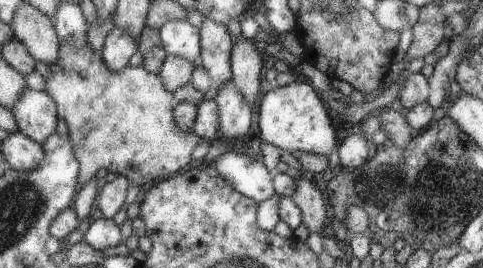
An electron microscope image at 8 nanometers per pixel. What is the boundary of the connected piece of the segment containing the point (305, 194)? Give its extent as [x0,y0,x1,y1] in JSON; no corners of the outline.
[290,171,327,236]

